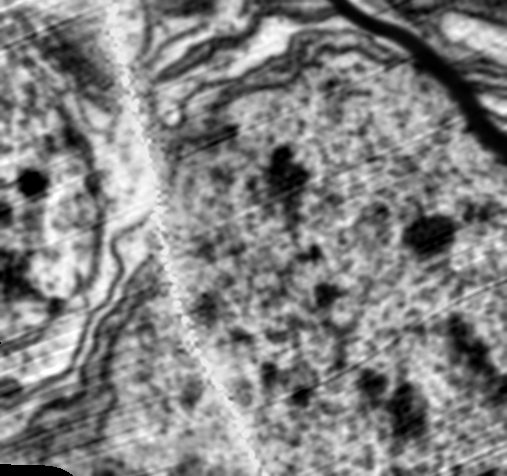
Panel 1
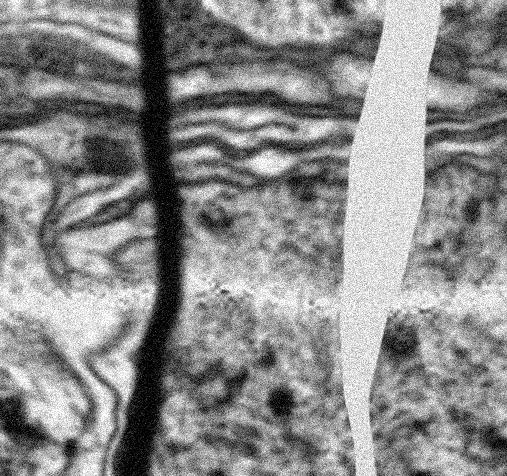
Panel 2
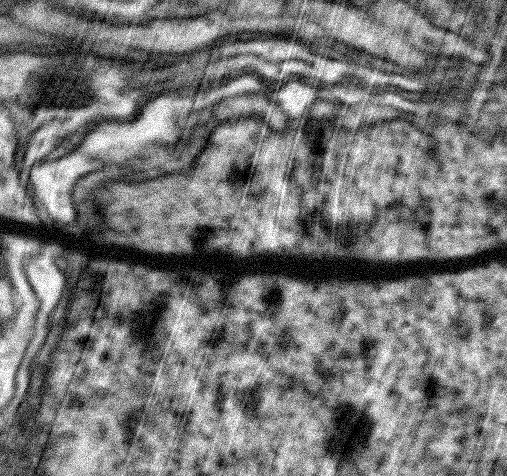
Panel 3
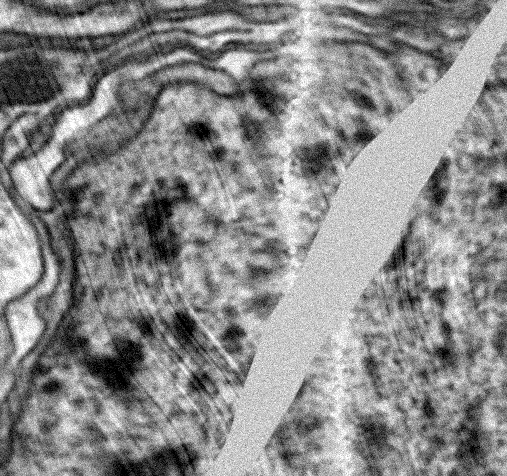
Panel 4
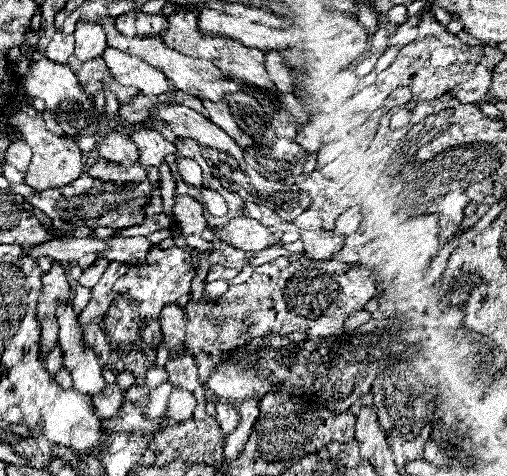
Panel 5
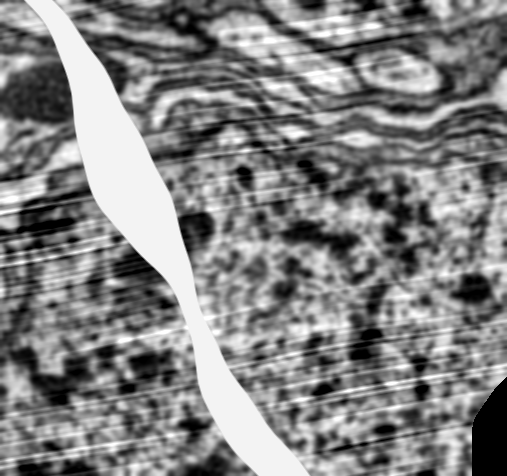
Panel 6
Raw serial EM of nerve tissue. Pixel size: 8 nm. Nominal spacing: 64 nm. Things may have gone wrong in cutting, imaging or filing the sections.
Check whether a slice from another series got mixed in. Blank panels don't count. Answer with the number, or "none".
5

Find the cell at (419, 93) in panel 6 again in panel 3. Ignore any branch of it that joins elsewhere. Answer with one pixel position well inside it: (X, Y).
(412, 27)

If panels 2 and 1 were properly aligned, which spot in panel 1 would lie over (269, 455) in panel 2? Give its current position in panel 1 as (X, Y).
(309, 344)

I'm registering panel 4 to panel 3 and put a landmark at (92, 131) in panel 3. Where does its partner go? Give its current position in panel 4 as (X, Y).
(59, 122)

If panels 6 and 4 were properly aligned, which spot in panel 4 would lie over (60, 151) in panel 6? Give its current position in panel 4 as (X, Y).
(59, 122)

